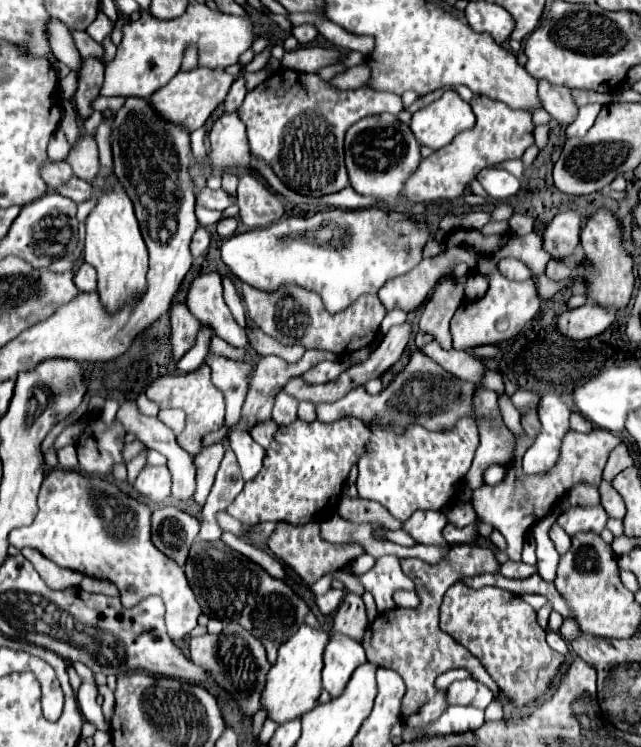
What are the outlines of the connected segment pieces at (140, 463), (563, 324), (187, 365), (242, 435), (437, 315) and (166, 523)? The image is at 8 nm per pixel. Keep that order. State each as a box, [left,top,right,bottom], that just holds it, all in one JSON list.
[[126,452,146,485],[558,302,616,340],[178,326,214,372],[230,432,266,482],[418,272,470,350],[152,508,200,566]]

